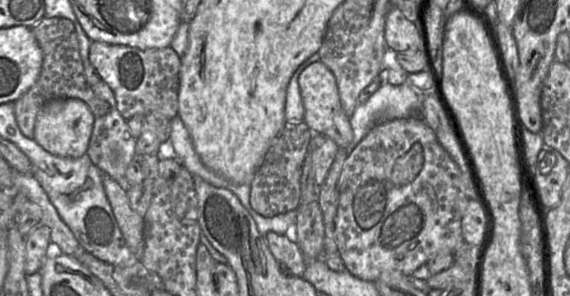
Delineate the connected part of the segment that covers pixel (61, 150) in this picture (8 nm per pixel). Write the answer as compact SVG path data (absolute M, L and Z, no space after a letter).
M76 98L53 99L39 110L33 139L51 154L78 158L86 154L94 121L95 116L84 101Z

